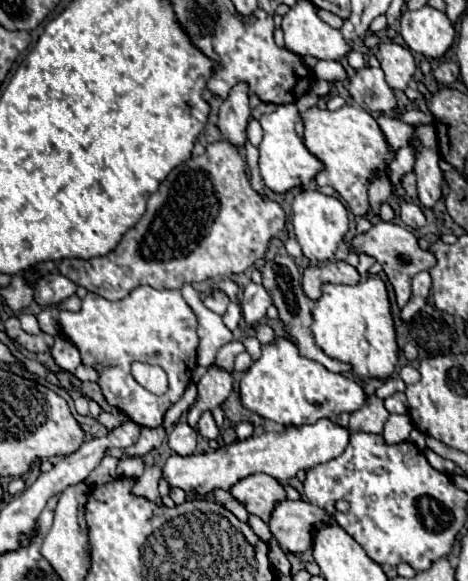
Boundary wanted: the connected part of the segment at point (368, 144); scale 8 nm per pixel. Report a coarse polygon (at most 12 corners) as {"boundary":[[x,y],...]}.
{"boundary":[[345,104],[303,114],[305,146],[355,216],[395,150],[377,120]]}

